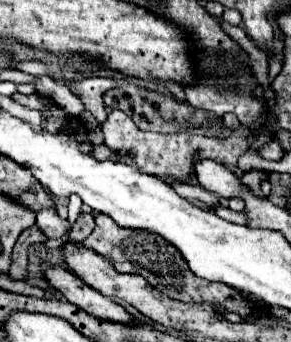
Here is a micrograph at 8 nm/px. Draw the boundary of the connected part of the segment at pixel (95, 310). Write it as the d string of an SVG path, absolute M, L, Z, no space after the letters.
M41 265L49 285L57 291L63 293L63 297L83 309L85 313L103 319L103 321L113 321L113 323L123 323L123 325L135 325L133 317L121 307L119 303L111 301L109 297L101 295L93 287L89 287L83 279L73 275L71 271L57 267L57 265Z

